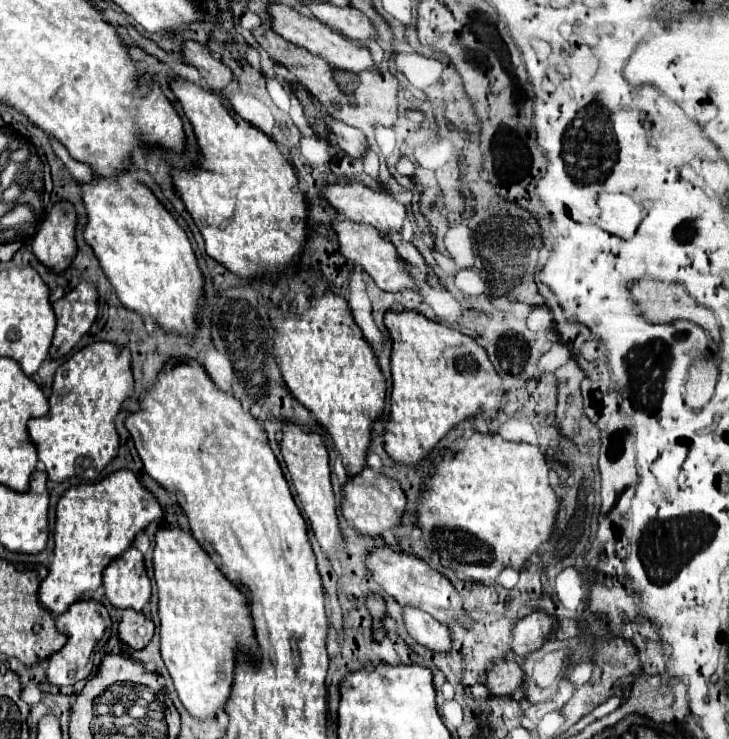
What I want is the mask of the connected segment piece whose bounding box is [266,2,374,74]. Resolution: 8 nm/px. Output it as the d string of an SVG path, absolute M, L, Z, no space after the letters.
M270 2L270 6L266 8L266 12L270 14L272 18L272 30L276 34L280 34L282 38L286 38L288 42L292 44L298 44L298 46L304 46L306 50L310 50L312 54L318 54L322 56L324 60L328 60L334 68L340 68L340 70L348 70L348 72L364 72L364 70L370 70L374 68L374 60L370 56L370 52L360 46L356 40L350 40L346 36L342 36L340 32L328 28L326 24L322 24L318 18L310 16L306 8L290 8L290 6L284 6L284 4L276 4L276 2Z

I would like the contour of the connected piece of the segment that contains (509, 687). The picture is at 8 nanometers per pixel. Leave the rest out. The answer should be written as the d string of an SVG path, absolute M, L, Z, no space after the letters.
M500 660L486 670L484 684L492 696L508 696L510 692L518 690L524 682L524 672L516 662Z

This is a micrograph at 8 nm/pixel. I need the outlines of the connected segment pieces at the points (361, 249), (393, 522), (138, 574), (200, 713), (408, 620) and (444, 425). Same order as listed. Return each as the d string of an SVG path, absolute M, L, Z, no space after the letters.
M332 218L330 226L338 236L340 254L344 258L348 258L350 262L362 266L362 270L366 270L372 276L372 280L376 282L378 288L388 290L388 292L398 292L402 288L416 290L414 280L408 274L408 270L404 268L402 260L398 258L394 244L386 236L382 236L374 226L368 226L368 224L362 224L362 222L352 222L352 220L338 220L338 218Z
M362 468L358 474L348 476L342 494L342 516L354 524L354 528L362 534L380 536L382 532L390 532L400 524L402 510L406 506L406 496L400 484L386 474L376 474L372 468Z
M130 546L120 558L116 558L116 562L110 562L110 566L104 570L102 586L114 608L132 608L140 612L150 600L152 592L142 552Z
M178 526L160 528L154 534L152 568L154 568L156 586L158 586L162 660L172 676L174 688L184 708L190 712L190 716L198 720L206 720L210 716L216 716L216 712L224 708L230 696L232 674L234 674L234 664L236 664L236 648L244 646L250 652L258 650L246 596L218 570L218 566L212 562L208 552L196 542L196 538L188 530L178 528Z
M404 608L402 620L406 626L406 632L422 646L432 650L448 650L450 648L450 630L446 624L438 622L430 614L418 610L418 608Z
M406 308L388 310L384 314L384 326L392 342L392 394L390 414L384 428L384 450L392 460L402 464L418 464L458 422L464 422L478 412L488 414L490 418L498 414L500 402L506 398L502 390L502 378L496 374L492 362L486 356L486 350L478 346L470 336Z

